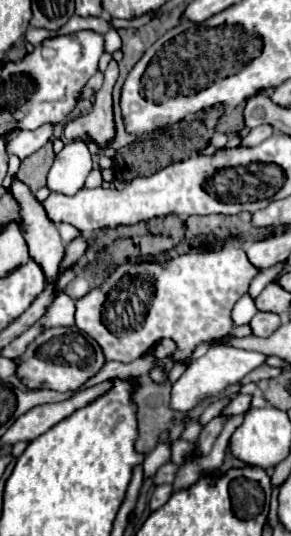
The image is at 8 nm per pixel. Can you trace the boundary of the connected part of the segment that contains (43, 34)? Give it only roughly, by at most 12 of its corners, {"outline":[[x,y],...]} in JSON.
{"outline":[[28,29],[26,39],[34,47],[42,39],[56,35],[56,31],[48,29]]}

